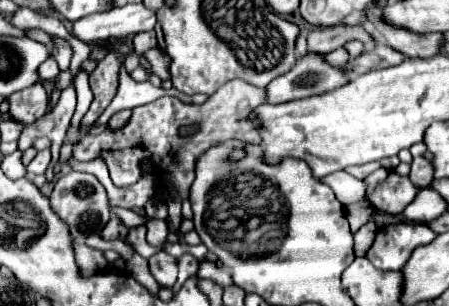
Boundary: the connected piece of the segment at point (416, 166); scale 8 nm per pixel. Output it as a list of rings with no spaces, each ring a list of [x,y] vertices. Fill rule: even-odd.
[[[415,143],[409,151],[411,151],[411,155],[413,155],[409,179],[411,179],[413,183],[417,183],[417,187],[429,187],[433,179],[429,179],[431,163],[423,157],[423,153],[425,153],[425,143]]]

